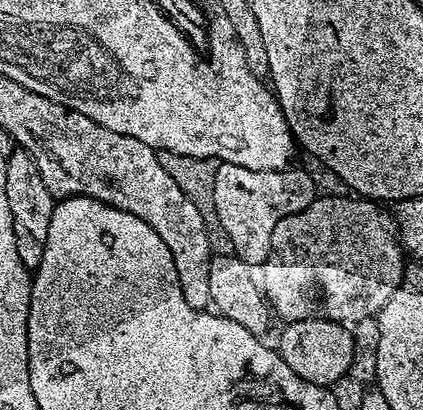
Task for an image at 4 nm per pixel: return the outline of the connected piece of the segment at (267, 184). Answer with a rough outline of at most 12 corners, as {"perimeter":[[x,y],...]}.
{"perimeter":[[223,162],[214,210],[242,262],[318,195],[308,172]]}

